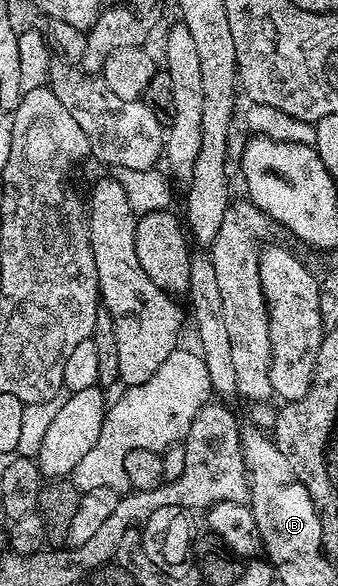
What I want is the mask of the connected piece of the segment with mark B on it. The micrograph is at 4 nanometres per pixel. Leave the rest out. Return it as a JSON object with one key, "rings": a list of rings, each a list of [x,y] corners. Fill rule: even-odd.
{"rings":[[[244,426],[243,460],[247,466],[249,506],[257,521],[259,535],[263,539],[265,553],[273,553],[285,559],[309,559],[307,553],[317,553],[317,537],[321,533],[321,517],[309,497],[309,489],[293,473],[285,453],[275,444],[274,438],[255,427]],[[305,553],[305,555],[303,555]]]}

